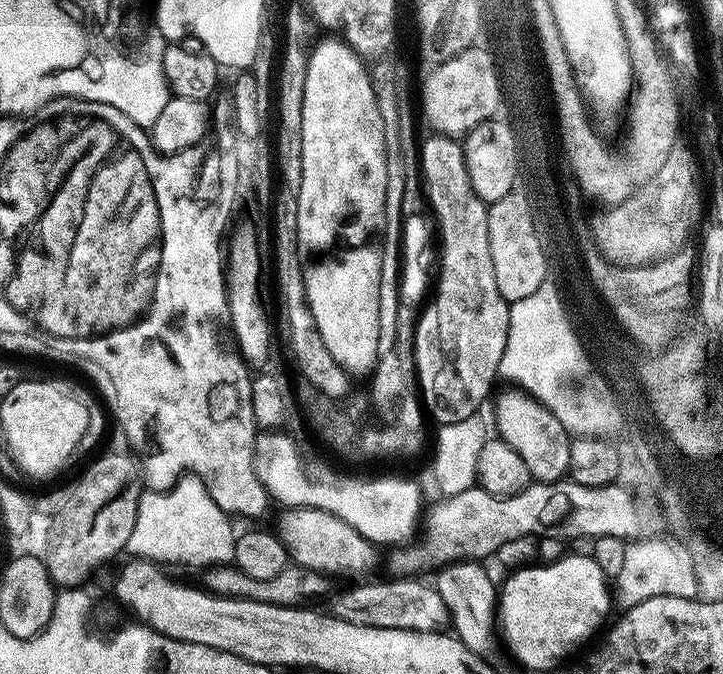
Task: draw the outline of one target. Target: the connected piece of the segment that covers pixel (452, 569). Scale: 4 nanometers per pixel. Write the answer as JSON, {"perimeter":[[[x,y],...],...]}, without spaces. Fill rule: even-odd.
{"perimeter":[[[457,562],[439,569],[440,577],[434,587],[448,606],[451,627],[464,645],[477,654],[489,654],[496,648],[498,638],[498,588],[490,579],[480,562]]]}

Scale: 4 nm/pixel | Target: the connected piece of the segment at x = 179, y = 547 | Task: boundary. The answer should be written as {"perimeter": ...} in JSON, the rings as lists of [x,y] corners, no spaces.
{"perimeter":[[[185,474],[167,490],[141,491],[138,518],[127,551],[133,557],[153,562],[181,560],[200,569],[224,566],[232,560],[236,545],[237,533],[232,532],[231,522],[229,513],[222,511],[208,493],[207,484],[198,476]]]}

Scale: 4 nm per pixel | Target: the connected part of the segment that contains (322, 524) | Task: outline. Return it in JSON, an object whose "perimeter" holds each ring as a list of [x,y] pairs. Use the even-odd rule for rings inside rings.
{"perimeter":[[[289,508],[276,520],[274,531],[286,546],[289,557],[303,568],[313,568],[315,572],[333,574],[350,568],[356,570],[372,560],[373,547],[342,518],[321,508]]]}

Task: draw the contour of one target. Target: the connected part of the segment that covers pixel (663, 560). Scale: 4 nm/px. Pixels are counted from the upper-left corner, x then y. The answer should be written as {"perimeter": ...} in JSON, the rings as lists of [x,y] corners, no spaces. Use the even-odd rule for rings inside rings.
{"perimeter":[[[662,538],[656,540],[640,540],[637,544],[629,543],[622,558],[622,568],[614,578],[616,584],[616,600],[624,608],[633,608],[638,602],[673,596],[674,598],[693,599],[696,595],[694,572],[691,570],[691,558],[683,551],[666,547]]]}

